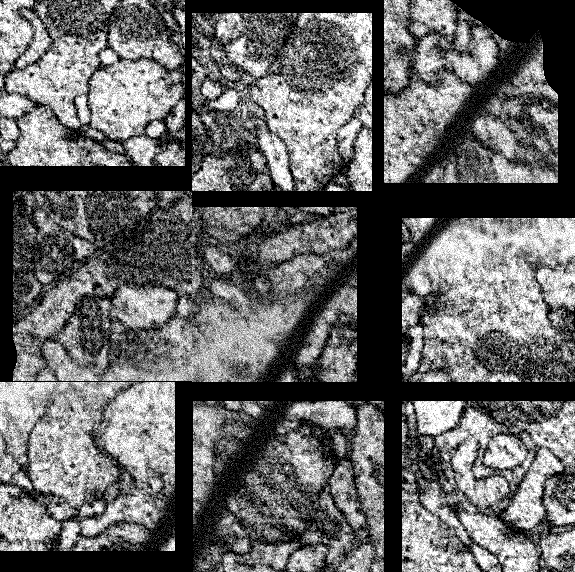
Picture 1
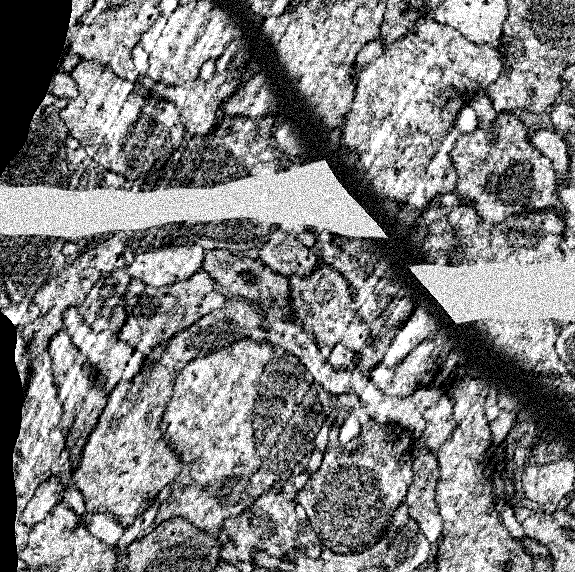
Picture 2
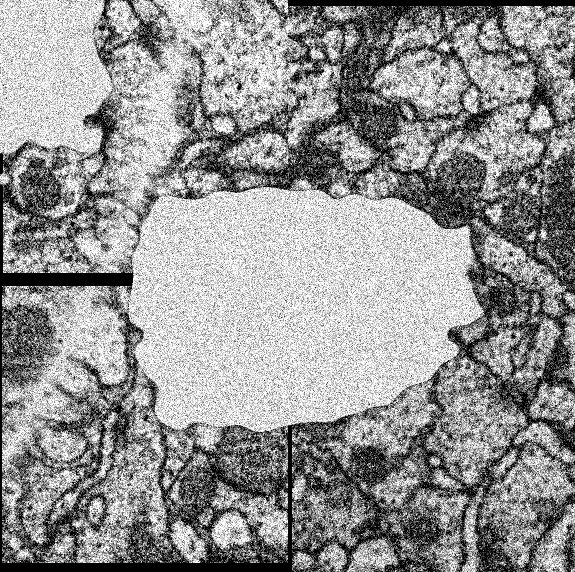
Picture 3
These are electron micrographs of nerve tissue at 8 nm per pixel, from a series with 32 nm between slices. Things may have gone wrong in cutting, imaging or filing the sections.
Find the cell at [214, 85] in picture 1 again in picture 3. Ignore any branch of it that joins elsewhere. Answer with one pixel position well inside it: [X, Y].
[333, 39]

